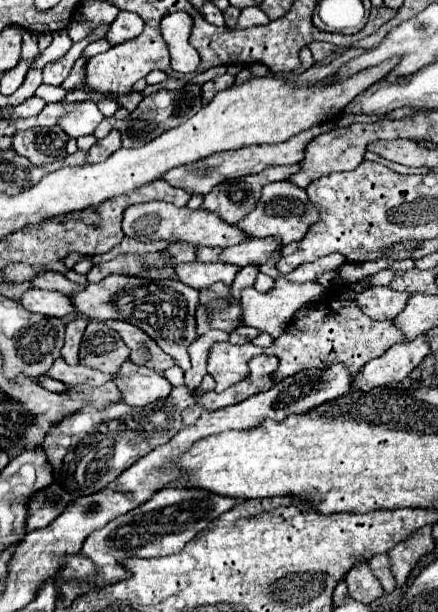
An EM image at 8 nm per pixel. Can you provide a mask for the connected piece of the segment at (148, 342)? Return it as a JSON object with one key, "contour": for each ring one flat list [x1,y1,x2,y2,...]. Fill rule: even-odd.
{"contour":[[108,321,108,325,114,331,118,331,124,343,128,345,132,363,146,365,148,369,154,369,158,373,164,373,166,369,176,365,176,361,170,355,162,353,158,343,152,337,148,337,142,329,138,329,136,325,126,323,126,321]]}

